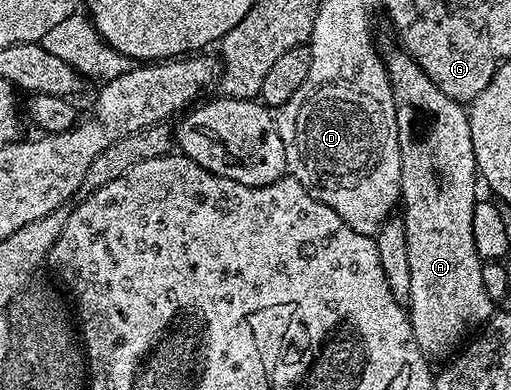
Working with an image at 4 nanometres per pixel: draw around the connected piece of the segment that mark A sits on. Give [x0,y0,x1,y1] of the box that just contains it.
[377,35,495,362]

